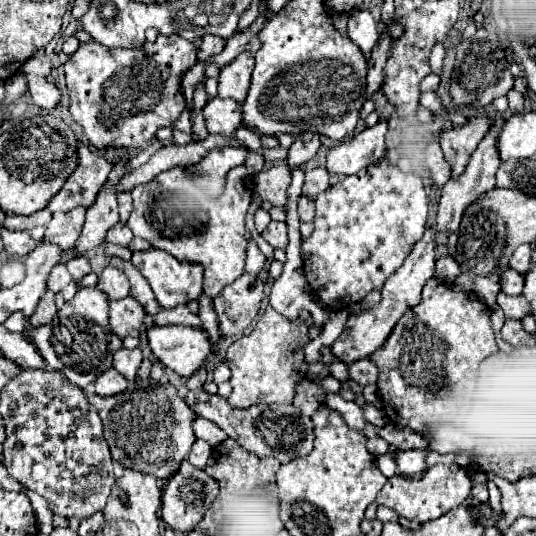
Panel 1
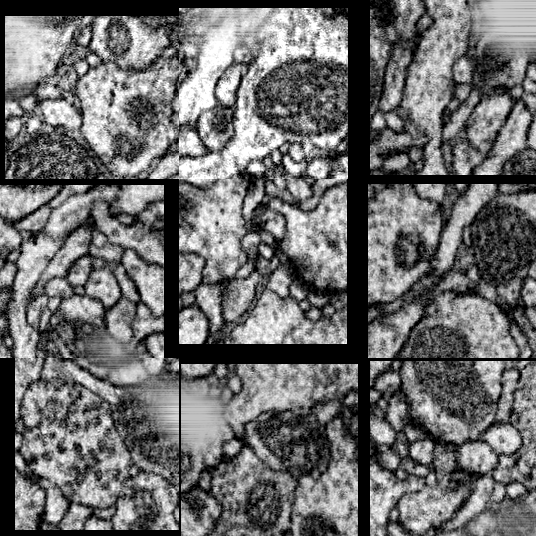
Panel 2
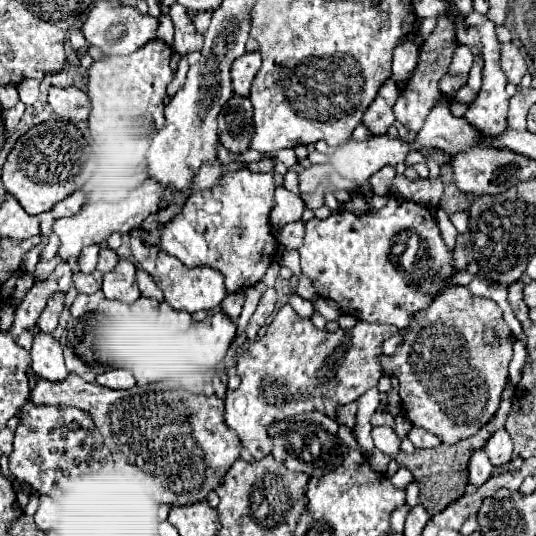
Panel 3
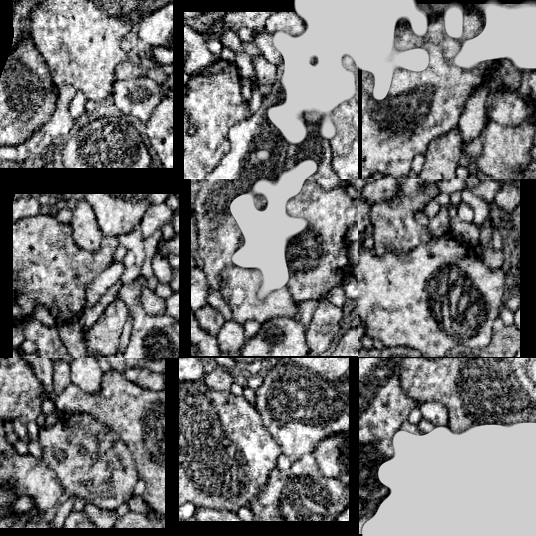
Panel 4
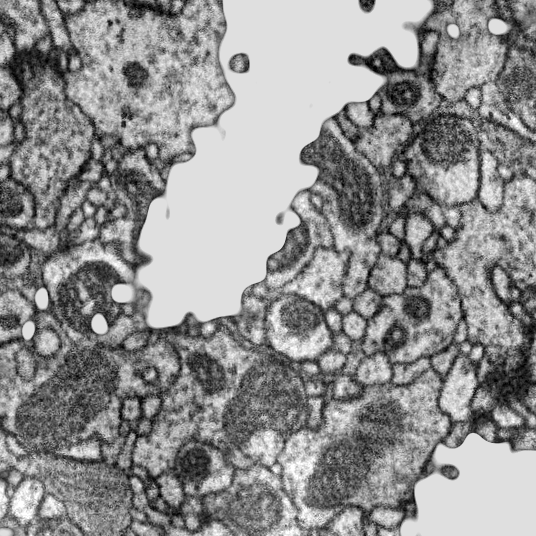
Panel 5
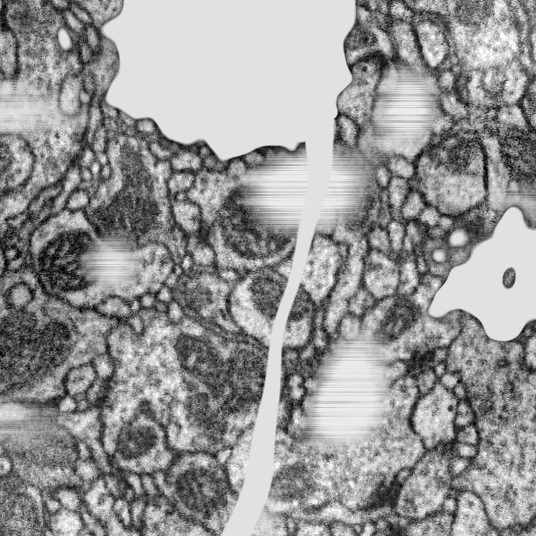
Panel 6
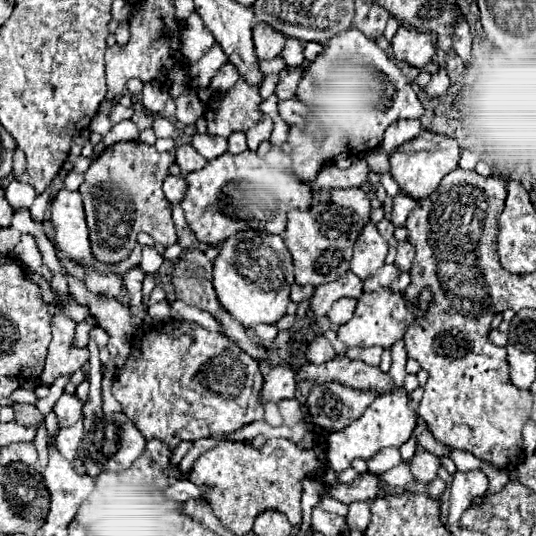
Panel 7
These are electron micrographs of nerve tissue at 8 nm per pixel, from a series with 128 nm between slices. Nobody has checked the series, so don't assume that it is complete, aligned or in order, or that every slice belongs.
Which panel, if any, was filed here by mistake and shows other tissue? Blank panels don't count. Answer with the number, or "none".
none

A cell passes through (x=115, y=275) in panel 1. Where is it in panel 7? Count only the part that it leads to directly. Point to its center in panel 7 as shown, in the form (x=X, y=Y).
(x=370, y=250)

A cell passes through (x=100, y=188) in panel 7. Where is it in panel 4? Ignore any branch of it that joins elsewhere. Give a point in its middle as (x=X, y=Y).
(x=394, y=231)

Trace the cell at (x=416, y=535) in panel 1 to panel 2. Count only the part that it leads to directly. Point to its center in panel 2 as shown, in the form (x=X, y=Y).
(x=485, y=522)

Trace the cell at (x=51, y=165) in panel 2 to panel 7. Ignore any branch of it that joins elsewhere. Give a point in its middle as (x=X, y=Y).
(x=418, y=165)

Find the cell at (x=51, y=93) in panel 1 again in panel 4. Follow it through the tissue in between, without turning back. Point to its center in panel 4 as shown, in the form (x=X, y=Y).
(x=137, y=98)

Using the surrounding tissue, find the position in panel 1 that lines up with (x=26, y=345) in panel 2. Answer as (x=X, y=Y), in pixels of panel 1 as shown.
(x=41, y=339)

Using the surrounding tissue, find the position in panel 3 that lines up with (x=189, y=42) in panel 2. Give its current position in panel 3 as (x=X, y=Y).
(x=199, y=35)

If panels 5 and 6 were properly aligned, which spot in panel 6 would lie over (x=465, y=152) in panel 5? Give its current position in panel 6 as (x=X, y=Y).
(x=486, y=164)

